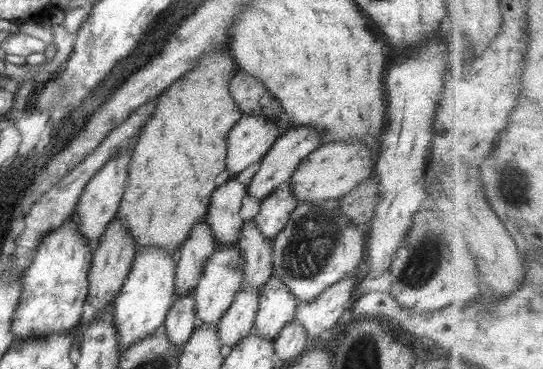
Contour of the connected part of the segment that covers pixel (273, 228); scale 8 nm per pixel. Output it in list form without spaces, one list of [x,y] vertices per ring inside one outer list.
[[[288,185],[275,190],[268,198],[260,203],[260,210],[254,220],[261,233],[267,239],[272,239],[288,224],[292,211],[296,208],[297,200]]]

